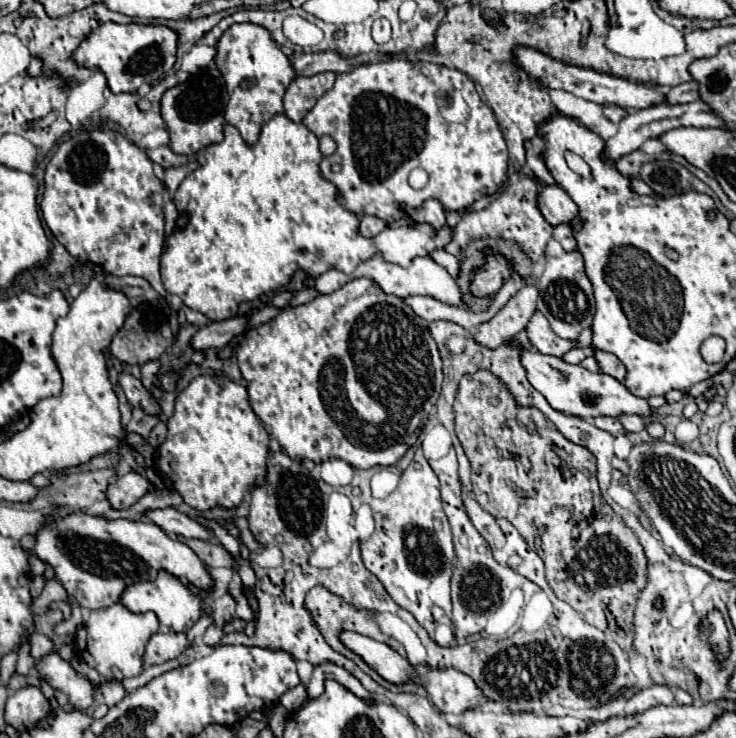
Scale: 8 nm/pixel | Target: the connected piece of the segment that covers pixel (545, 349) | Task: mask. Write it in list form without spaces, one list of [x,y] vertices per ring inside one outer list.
[[[536,311],[526,327],[528,331],[528,337],[532,341],[532,345],[544,353],[544,355],[556,355],[556,357],[562,357],[564,353],[568,353],[572,347],[578,345],[578,341],[568,341],[568,339],[560,339],[552,329],[550,329],[550,323],[546,321],[546,317]]]

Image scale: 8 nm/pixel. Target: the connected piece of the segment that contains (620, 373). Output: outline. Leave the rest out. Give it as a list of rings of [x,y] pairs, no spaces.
[[[596,351],[596,361],[600,365],[600,371],[604,371],[606,375],[612,375],[614,379],[624,381],[624,365],[620,365],[620,359],[616,359],[616,355],[608,355],[606,351]]]

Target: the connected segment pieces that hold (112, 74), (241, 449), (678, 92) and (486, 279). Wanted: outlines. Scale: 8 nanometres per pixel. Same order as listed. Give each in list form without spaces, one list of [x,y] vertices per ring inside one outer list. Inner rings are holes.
[[[102,23],[80,43],[72,59],[80,67],[98,69],[106,75],[106,83],[112,93],[136,93],[144,83],[154,83],[172,69],[176,61],[178,35],[164,25],[118,25]]]
[[[200,375],[192,379],[176,399],[176,411],[168,419],[166,441],[158,447],[156,471],[168,487],[174,487],[182,495],[184,503],[196,507],[198,511],[212,509],[214,505],[238,507],[246,491],[264,483],[268,451],[268,433],[248,403],[246,387],[226,377]]]
[[[688,81],[688,83],[682,83],[682,85],[670,89],[668,103],[672,103],[672,105],[676,105],[676,103],[692,103],[698,97],[700,97],[700,93],[698,93],[698,87],[696,87],[696,81]]]
[[[488,255],[486,259],[488,259],[486,267],[476,271],[476,275],[472,279],[472,285],[470,285],[470,289],[480,297],[496,295],[498,289],[504,285],[504,281],[508,281],[510,275],[512,275],[512,269],[510,269],[506,257]]]

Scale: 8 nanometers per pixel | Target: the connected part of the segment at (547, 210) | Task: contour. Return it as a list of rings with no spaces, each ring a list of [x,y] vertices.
[[[542,185],[542,193],[538,195],[538,207],[544,215],[544,219],[556,227],[560,223],[572,223],[578,215],[576,203],[568,197],[568,193],[562,187],[550,187]]]

